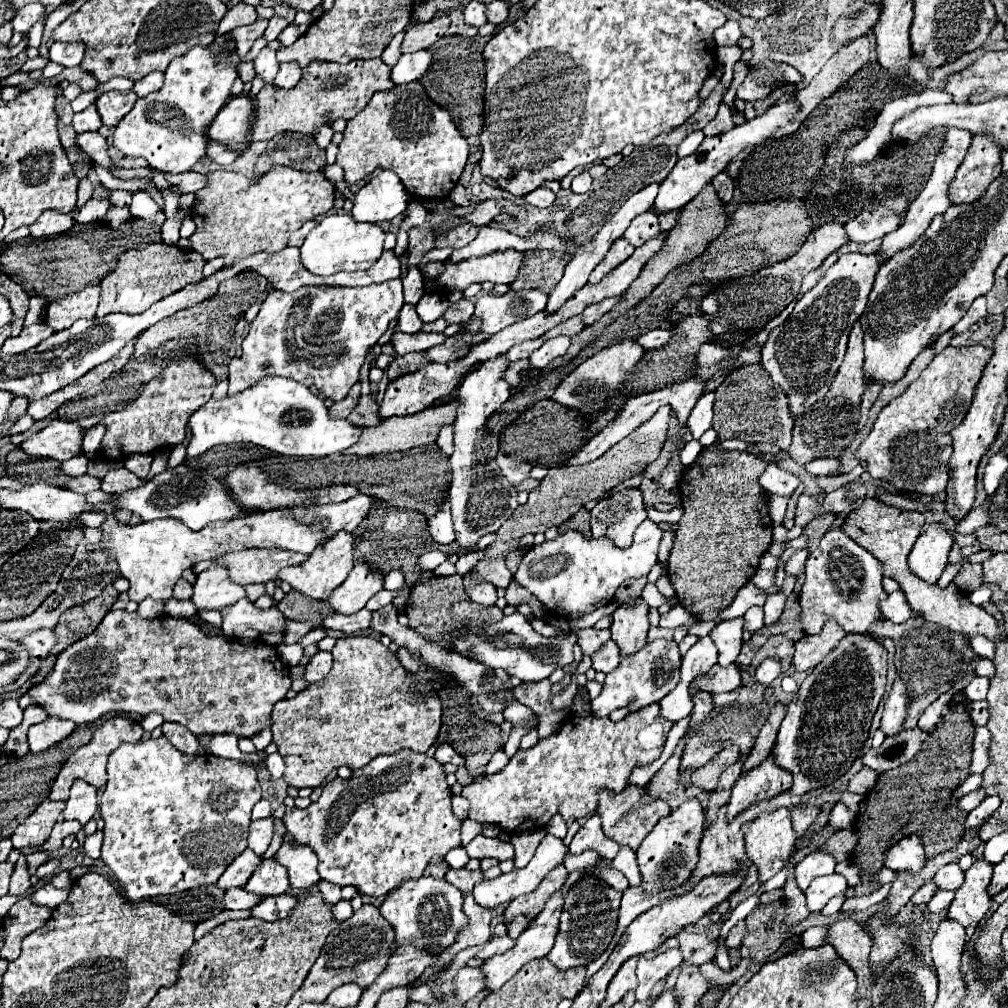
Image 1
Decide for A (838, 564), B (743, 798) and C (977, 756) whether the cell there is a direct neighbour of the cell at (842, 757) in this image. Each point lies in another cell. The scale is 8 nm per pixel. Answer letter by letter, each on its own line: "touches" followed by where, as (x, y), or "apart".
A: touches (858, 633)
B: touches (783, 768)
C: apart

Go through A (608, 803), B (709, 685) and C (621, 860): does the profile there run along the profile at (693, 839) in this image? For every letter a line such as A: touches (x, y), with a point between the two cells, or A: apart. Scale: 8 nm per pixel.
A: touches (651, 830)
B: apart
C: touches (638, 868)

